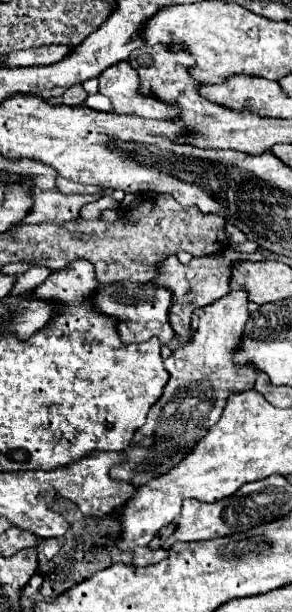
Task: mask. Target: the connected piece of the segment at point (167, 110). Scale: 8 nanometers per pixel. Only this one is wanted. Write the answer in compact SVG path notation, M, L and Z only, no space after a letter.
M117 62L99 74L99 94L111 98L113 112L157 120L169 120L179 114L175 106L167 106L165 102L139 98L139 94L135 94L135 86L139 82L137 78L139 74L135 74L129 62Z

